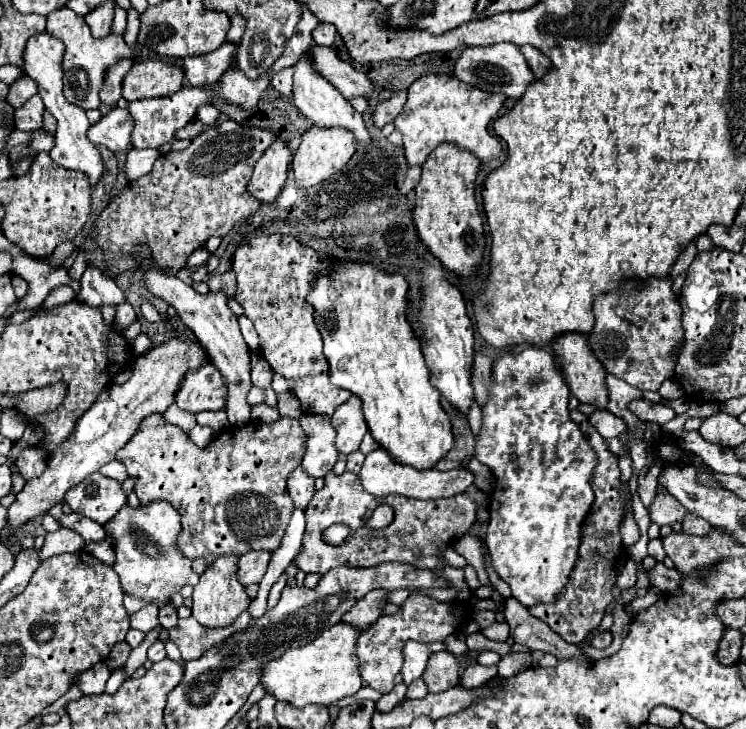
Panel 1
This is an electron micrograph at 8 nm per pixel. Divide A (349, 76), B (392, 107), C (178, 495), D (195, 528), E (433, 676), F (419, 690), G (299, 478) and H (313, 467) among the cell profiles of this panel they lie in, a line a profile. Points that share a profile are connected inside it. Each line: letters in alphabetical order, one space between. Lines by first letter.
A
B
C D
E
F
G
H

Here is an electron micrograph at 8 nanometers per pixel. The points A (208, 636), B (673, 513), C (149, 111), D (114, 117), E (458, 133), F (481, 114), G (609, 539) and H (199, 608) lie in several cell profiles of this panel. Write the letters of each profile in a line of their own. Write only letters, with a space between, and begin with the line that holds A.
A
B
C
D
E F
G
H

